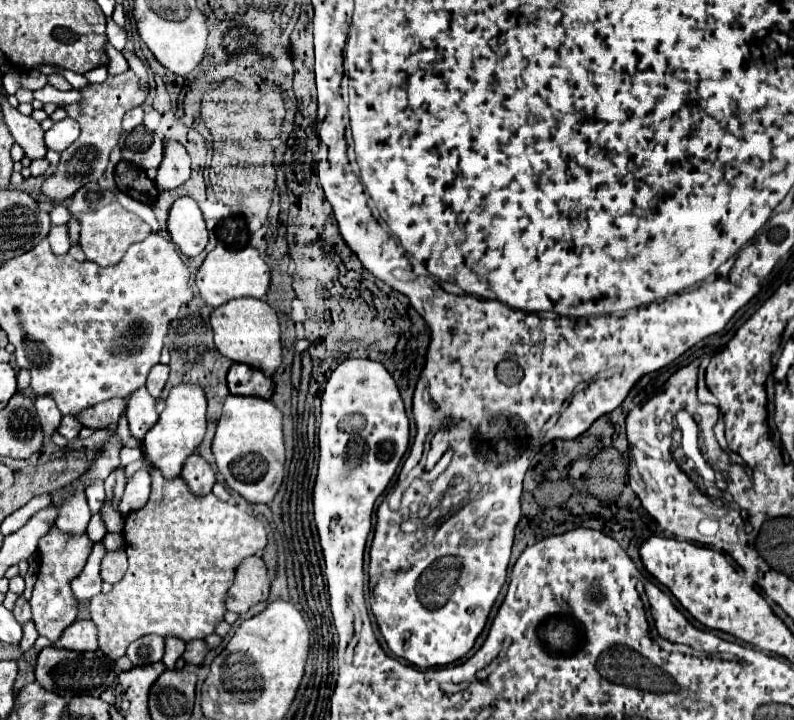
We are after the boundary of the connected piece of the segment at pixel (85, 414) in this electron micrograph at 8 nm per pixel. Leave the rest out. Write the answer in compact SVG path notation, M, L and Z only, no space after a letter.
M111 398L109 402L99 402L97 406L89 410L81 410L81 414L75 414L77 420L87 426L87 428L101 428L101 426L111 426L117 424L119 416L125 410L125 398Z

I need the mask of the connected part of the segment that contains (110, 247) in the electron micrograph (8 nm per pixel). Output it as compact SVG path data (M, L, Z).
M91 182L89 186L83 186L81 190L77 190L69 212L75 214L77 220L81 222L79 244L83 248L87 260L91 260L99 266L111 266L111 264L119 262L121 256L125 254L125 250L133 242L141 242L151 234L151 226L145 220L141 220L137 214L125 210L119 204L117 196L111 190L101 188L97 182Z

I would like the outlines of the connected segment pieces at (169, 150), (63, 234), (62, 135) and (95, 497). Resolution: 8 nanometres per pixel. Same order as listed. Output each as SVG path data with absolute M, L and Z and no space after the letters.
M165 140L165 154L155 176L157 188L159 190L177 188L189 178L189 174L191 174L191 162L187 150L175 140Z
M53 226L51 232L49 232L49 242L51 242L51 250L53 250L55 254L65 254L65 252L69 252L71 242L69 242L67 226Z
M65 118L61 122L55 122L53 128L45 132L45 144L49 150L63 152L67 146L73 144L73 140L77 140L77 136L79 136L79 122L75 122L73 118Z
M103 480L101 482L91 482L87 488L85 488L85 494L87 494L87 502L89 502L89 508L93 514L99 512L103 500L105 500L105 488L103 488Z

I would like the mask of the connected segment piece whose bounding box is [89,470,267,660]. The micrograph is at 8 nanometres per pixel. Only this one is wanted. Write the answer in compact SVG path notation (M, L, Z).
M157 470L149 472L153 478L151 498L141 510L127 516L123 528L129 568L123 580L117 582L109 594L99 594L89 602L91 620L99 630L99 650L103 650L111 660L125 656L127 646L145 634L179 636L185 642L213 634L215 624L223 620L225 598L233 584L237 564L243 558L261 552L267 544L263 524L251 514L241 512L235 504L221 502L213 494L195 496L181 476L165 480Z

